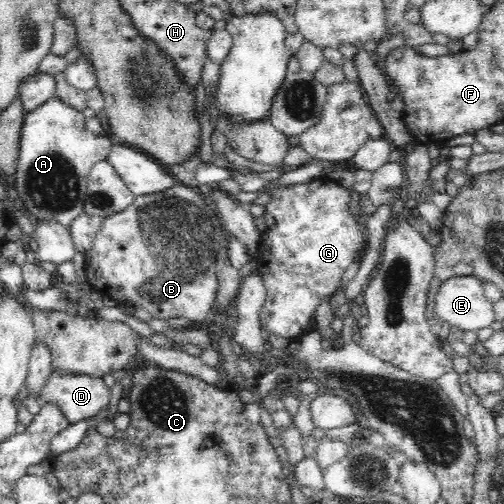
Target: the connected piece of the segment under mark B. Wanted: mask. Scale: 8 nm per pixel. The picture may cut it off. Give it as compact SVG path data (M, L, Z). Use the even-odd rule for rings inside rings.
M180 182L163 192L138 196L123 212L112 214L102 222L100 232L85 254L89 287L118 303L144 308L153 318L168 321L182 317L192 324L203 322L213 310L216 298L216 268L224 240L228 240L225 229L213 206L207 206L196 189Z

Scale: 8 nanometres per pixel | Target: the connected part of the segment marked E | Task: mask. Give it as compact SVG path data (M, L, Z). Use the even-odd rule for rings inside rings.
M453 276L445 280L435 295L435 305L432 312L438 320L450 326L456 326L462 331L478 332L482 328L491 327L496 321L494 306L484 295L484 286L476 276Z

